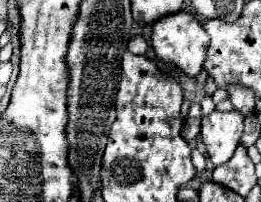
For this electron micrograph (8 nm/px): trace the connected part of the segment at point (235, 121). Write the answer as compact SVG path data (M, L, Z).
M213 110L201 120L201 140L207 146L207 156L215 166L225 164L233 156L243 134L243 120L245 118L239 110Z

